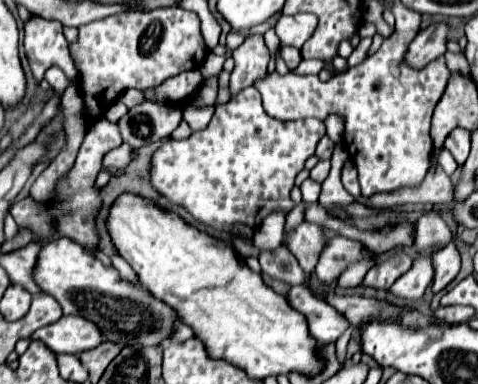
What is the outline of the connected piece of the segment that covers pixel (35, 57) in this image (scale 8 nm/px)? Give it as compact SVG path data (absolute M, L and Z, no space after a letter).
M33 17L31 21L27 21L23 47L35 81L41 81L43 73L49 67L57 65L67 73L71 81L77 83L77 73L69 57L69 43L63 37L59 21L47 21L41 17Z

